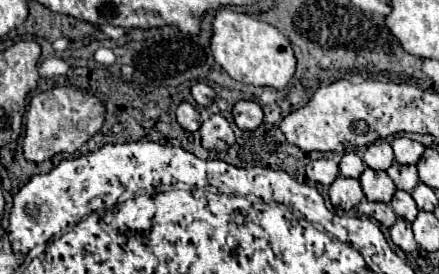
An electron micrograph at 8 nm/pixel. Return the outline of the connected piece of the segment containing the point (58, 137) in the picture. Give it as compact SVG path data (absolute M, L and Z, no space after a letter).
M54 87L30 99L26 111L24 157L28 161L46 161L56 153L74 153L82 143L100 131L104 123L104 105L94 97L74 87Z

